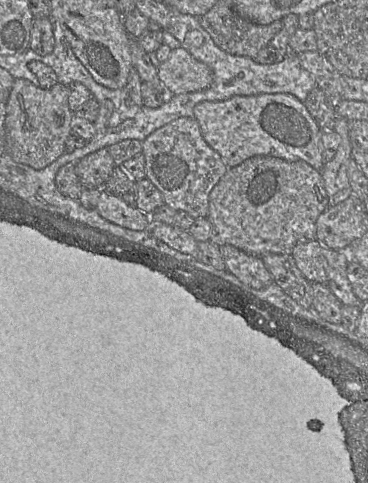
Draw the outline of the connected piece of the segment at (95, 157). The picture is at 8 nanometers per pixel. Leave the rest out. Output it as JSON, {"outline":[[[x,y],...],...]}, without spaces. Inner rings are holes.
{"outline":[[[107,147],[87,154],[76,163],[76,173],[82,184],[102,188],[111,176],[115,163]]]}

